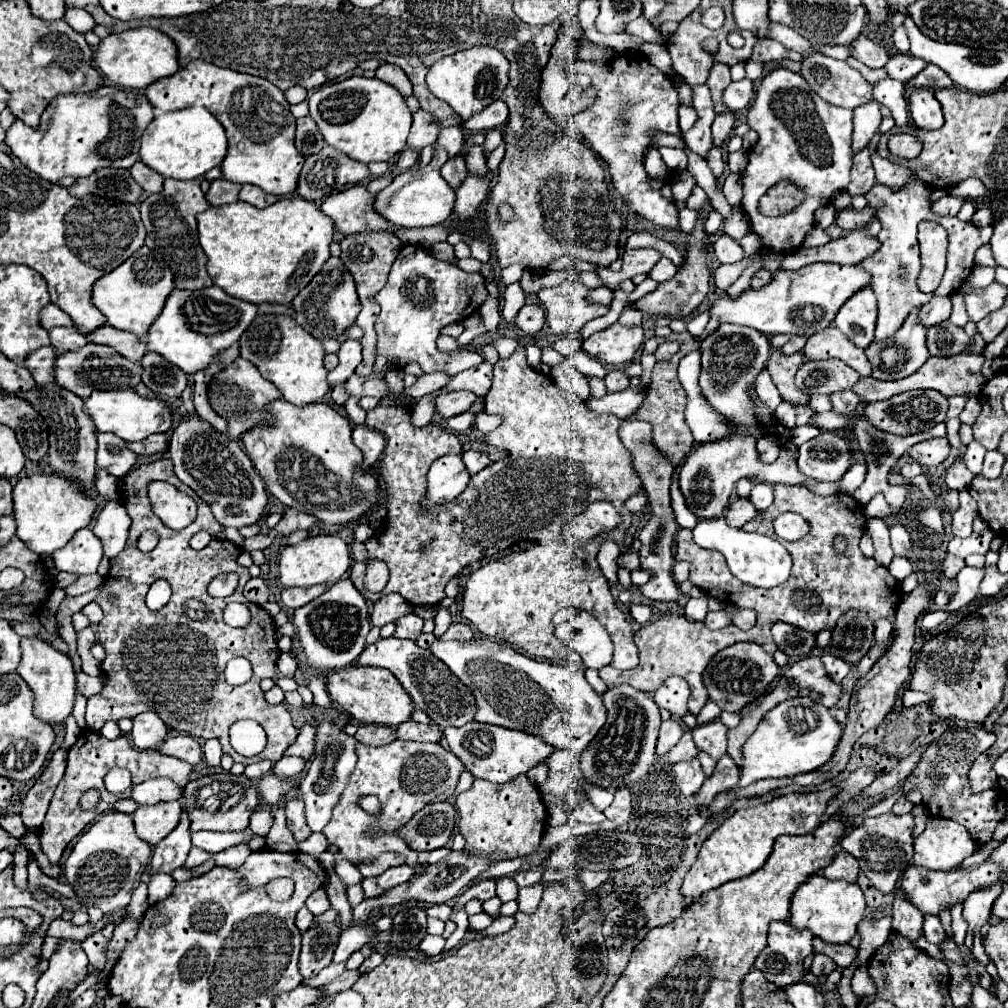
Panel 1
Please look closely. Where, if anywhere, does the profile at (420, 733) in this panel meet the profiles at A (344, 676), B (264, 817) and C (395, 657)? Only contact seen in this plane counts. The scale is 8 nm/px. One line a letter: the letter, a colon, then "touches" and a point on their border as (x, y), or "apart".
A: touches (402, 722)
B: apart
C: touches (437, 725)

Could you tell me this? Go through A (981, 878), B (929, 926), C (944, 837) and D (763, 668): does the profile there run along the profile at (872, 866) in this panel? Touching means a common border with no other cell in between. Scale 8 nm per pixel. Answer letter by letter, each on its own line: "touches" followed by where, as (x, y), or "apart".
A: touches (902, 874)
B: apart
C: touches (913, 851)
D: apart

